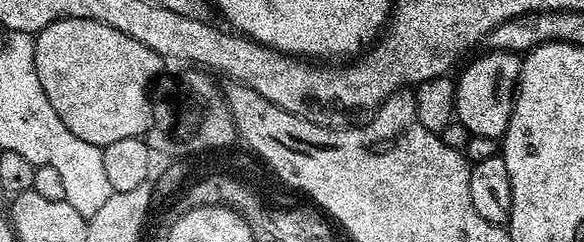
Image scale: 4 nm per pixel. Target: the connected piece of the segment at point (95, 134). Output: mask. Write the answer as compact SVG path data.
M64 18L37 33L33 55L39 84L51 100L51 108L79 140L103 148L115 140L148 135L153 122L149 81L160 72L163 59L147 44L139 44L139 40L95 20Z

